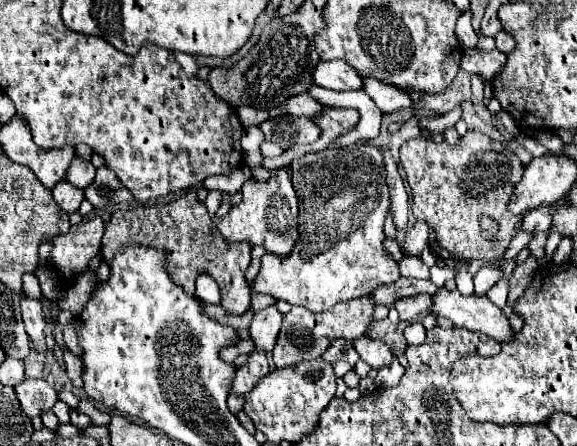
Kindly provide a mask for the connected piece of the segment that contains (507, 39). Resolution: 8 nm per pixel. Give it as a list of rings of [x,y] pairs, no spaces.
[[[500,31],[498,35],[496,35],[496,49],[500,49],[500,51],[504,51],[504,53],[512,53],[514,51],[514,45],[516,45],[516,39],[514,39],[514,35],[510,33],[510,31]]]

